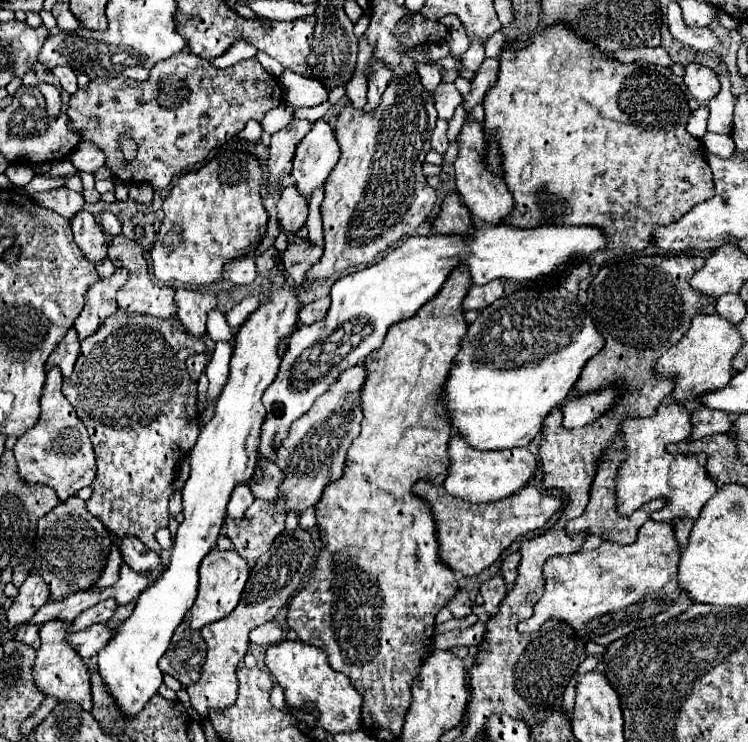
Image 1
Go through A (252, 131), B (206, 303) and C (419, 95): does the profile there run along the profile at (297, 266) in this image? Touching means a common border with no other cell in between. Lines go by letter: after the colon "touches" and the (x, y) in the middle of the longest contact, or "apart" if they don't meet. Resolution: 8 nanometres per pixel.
A: apart
B: apart
C: touches (313, 265)

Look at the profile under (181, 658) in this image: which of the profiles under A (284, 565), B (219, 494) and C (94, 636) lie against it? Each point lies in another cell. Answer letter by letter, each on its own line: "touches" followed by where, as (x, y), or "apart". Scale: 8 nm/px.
A: touches (204, 658)
B: touches (168, 646)
C: apart

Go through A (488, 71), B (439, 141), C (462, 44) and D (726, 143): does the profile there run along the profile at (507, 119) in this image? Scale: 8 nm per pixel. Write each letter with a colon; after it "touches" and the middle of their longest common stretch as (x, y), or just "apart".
A: touches (494, 82)
B: apart
C: apart
D: touches (703, 146)

